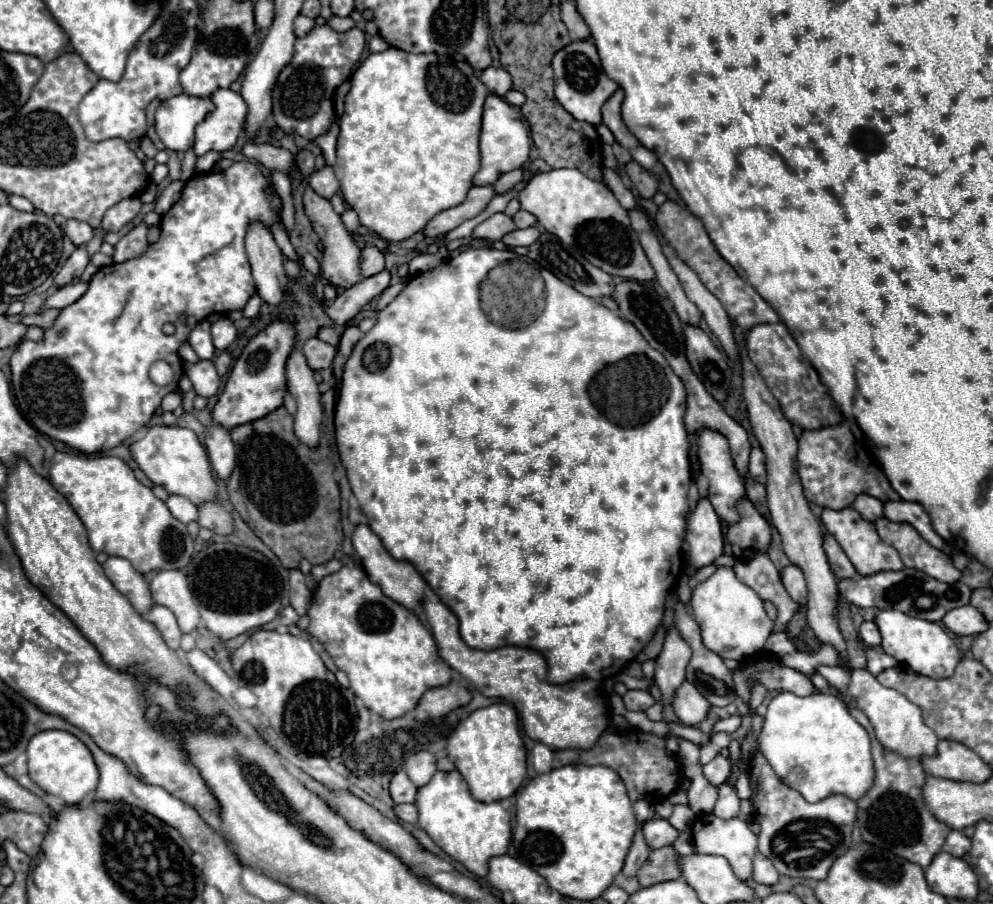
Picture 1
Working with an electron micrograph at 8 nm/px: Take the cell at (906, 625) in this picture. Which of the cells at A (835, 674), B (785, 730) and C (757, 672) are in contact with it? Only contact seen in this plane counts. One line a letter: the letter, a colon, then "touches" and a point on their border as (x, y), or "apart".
A: apart
B: apart
C: apart

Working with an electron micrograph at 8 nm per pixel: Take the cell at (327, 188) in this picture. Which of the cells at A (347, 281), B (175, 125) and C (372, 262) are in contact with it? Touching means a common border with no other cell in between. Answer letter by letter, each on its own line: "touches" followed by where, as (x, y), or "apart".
A: touches (317, 192)
B: apart
C: apart

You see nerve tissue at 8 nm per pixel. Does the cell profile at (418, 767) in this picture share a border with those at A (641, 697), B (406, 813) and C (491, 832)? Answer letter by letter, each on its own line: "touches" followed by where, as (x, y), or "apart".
A: apart
B: apart
C: touches (429, 780)

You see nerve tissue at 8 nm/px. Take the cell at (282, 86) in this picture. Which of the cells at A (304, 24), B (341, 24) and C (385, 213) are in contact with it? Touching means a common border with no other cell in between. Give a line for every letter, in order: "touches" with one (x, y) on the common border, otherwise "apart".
A: touches (307, 32)
B: touches (338, 31)
C: touches (354, 70)

